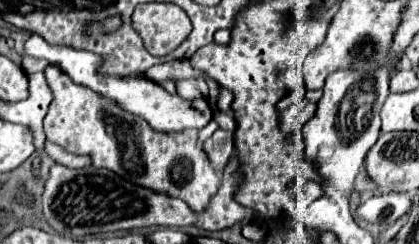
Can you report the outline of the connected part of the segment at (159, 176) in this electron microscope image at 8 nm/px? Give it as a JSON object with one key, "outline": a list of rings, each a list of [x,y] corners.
{"outline":[[[49,64],[45,68],[45,80],[51,88],[53,100],[43,120],[45,136],[49,142],[63,146],[77,156],[89,156],[91,166],[107,168],[115,174],[129,178],[149,190],[169,194],[185,200],[195,212],[209,206],[209,200],[217,194],[221,174],[211,166],[207,154],[199,146],[199,130],[183,132],[157,132],[143,118],[125,114],[117,102],[103,98],[91,88],[75,84],[59,66]]]}

